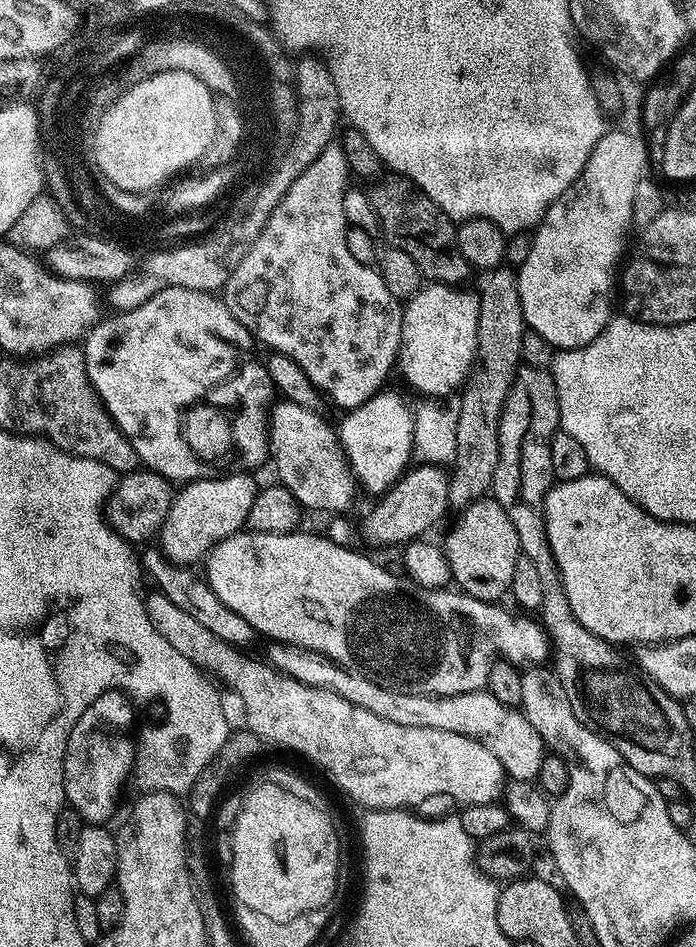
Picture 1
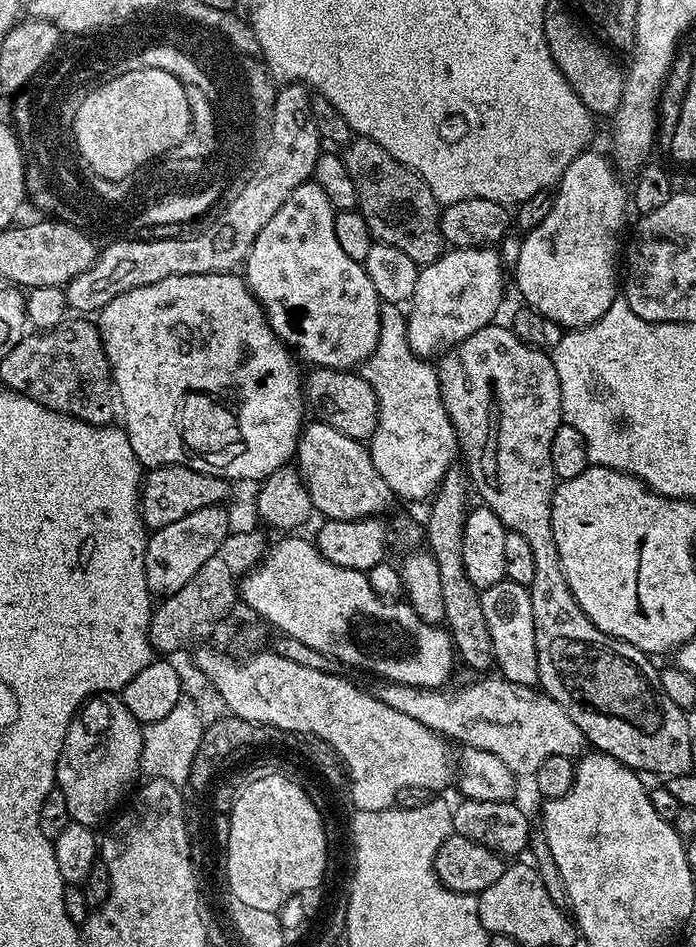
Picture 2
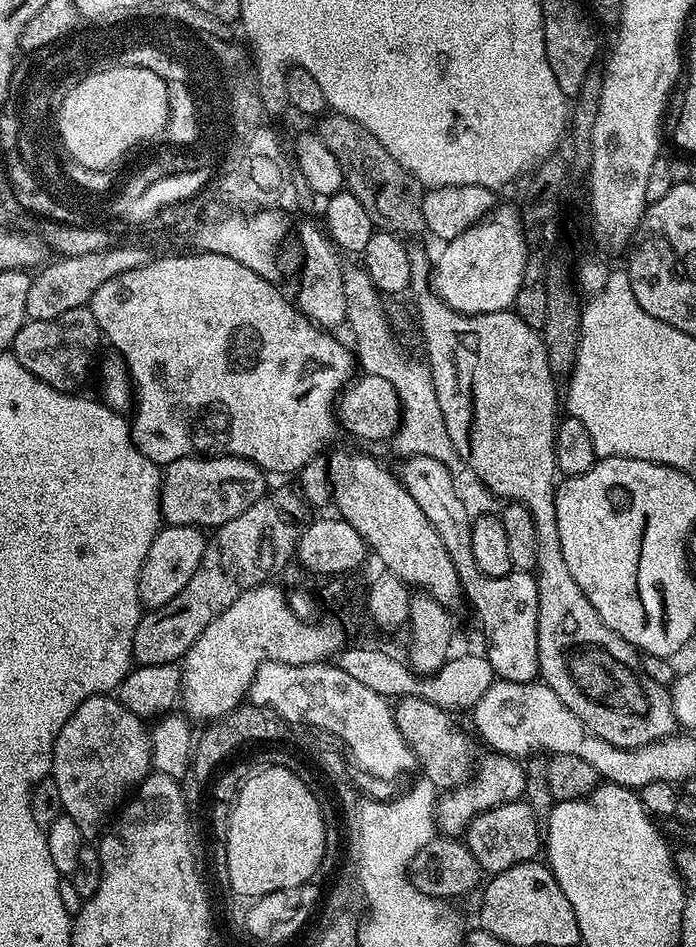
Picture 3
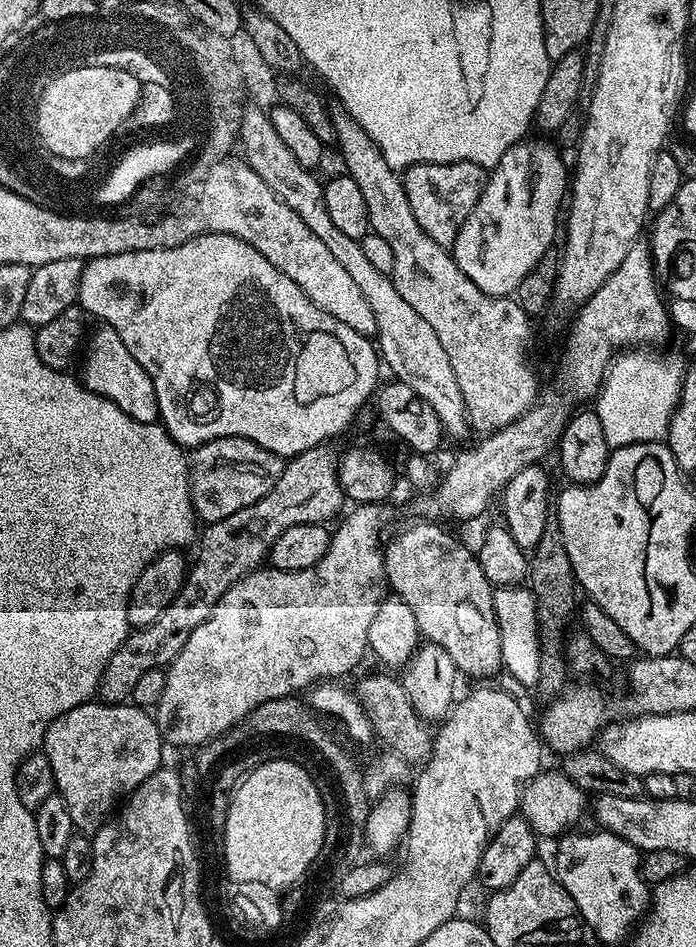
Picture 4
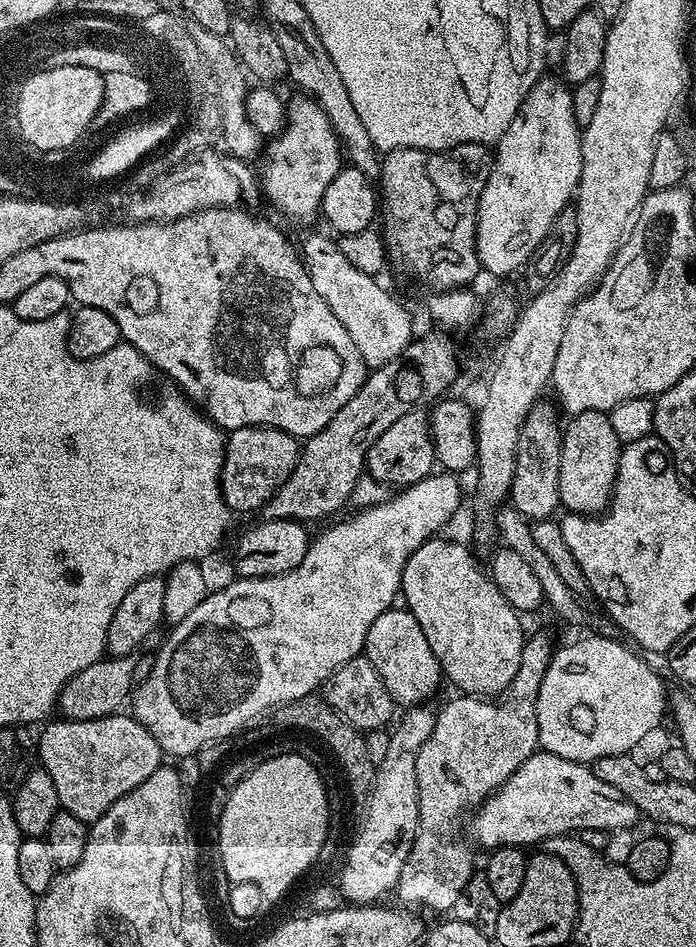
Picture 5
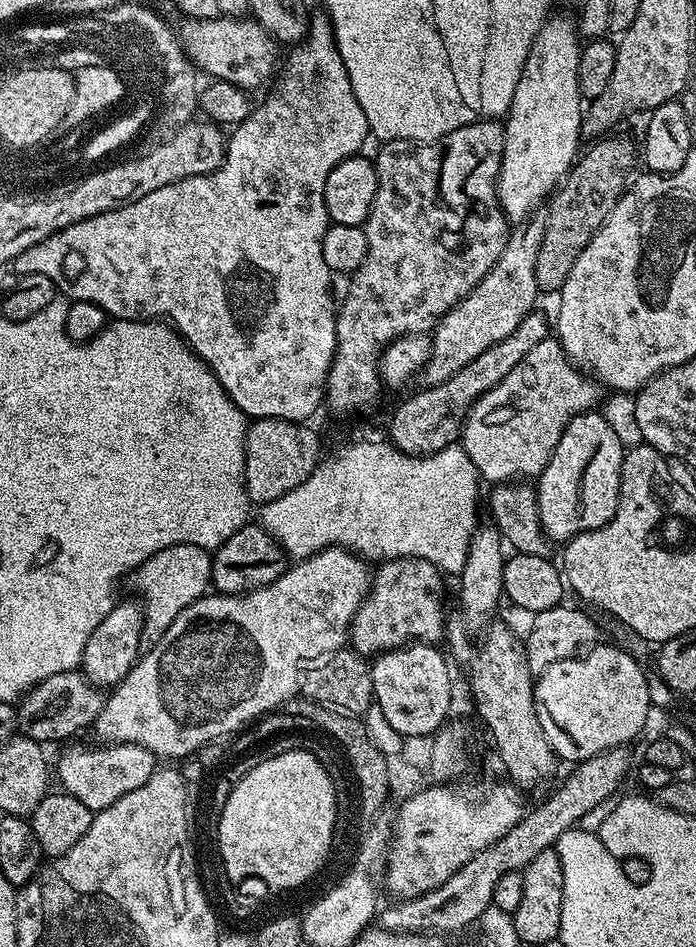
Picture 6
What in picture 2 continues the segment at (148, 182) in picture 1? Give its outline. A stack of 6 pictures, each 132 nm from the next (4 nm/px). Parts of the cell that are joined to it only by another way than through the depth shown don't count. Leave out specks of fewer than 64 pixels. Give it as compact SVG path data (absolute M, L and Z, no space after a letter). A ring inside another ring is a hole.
M140 69L133 76L117 78L116 84L108 84L108 88L100 88L100 92L95 92L92 100L87 100L84 108L80 108L76 132L80 148L84 148L86 162L96 164L104 176L124 176L131 164L143 169L147 160L155 158L155 152L171 153L187 137L191 124L184 83L164 69Z

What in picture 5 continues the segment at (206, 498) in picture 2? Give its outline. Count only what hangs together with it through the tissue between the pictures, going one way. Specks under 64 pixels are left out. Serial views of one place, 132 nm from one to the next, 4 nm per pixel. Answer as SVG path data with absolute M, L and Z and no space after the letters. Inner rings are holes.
M260 424L253 428L233 428L224 441L224 465L220 471L220 489L226 506L233 513L252 512L263 509L268 500L290 478L300 457L302 444L297 437L277 428L263 428Z

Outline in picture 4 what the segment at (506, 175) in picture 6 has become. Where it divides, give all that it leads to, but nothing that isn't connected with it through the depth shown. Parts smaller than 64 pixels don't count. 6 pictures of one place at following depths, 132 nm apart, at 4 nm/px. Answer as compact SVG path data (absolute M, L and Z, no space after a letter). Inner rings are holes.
M525 138L510 146L499 164L491 169L483 194L474 210L470 210L466 222L462 222L462 230L458 230L458 238L450 246L452 256L458 262L458 270L462 270L462 274L466 274L466 278L470 278L470 282L474 282L474 286L487 296L512 296L518 282L522 282L522 278L526 278L526 274L530 274L530 270L534 270L537 262L553 247L556 215L570 188L570 168L564 165L565 157L559 147L555 143L532 139Z

